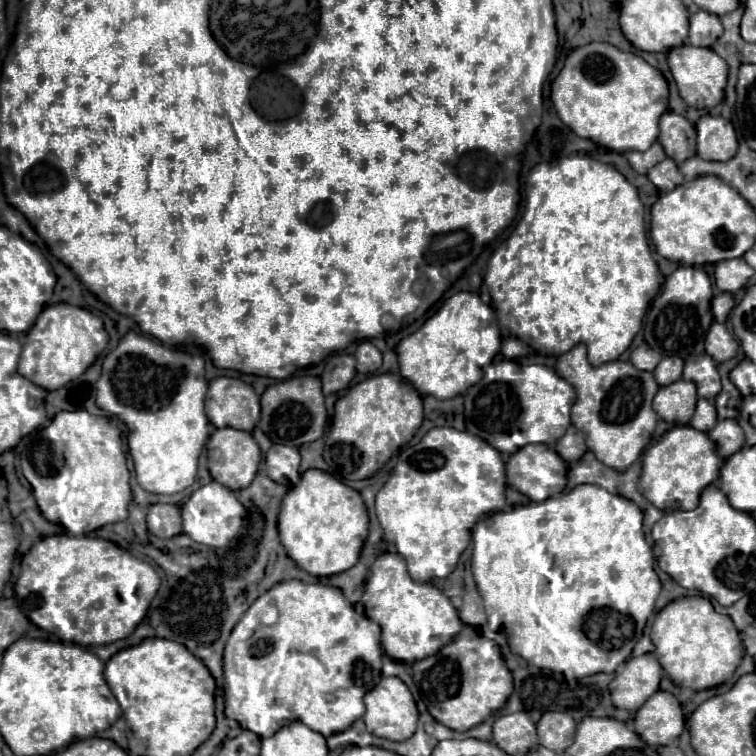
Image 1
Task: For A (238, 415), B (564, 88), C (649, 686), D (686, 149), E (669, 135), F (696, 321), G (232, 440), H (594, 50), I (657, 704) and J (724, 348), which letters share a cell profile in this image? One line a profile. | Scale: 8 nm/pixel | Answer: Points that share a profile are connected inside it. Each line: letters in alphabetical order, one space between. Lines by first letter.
A
B H
C
D E
F
G
I
J

